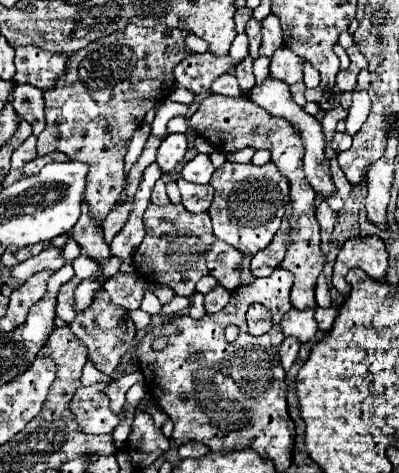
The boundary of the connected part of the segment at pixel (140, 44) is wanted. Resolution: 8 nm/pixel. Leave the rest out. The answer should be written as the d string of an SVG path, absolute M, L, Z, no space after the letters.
M127 24L127 28L117 30L101 40L91 42L83 50L77 50L69 64L65 66L65 76L57 80L55 88L45 92L45 116L47 126L37 138L37 152L39 156L49 152L65 152L69 160L79 160L89 166L87 186L85 186L85 202L89 204L89 214L97 222L103 224L105 216L113 210L115 202L119 200L123 186L125 186L125 152L129 148L129 140L133 132L143 122L145 114L157 106L159 100L167 98L167 84L173 90L173 68L189 54L185 48L187 32L179 28L169 28L165 24L153 28L139 28L135 24Z

